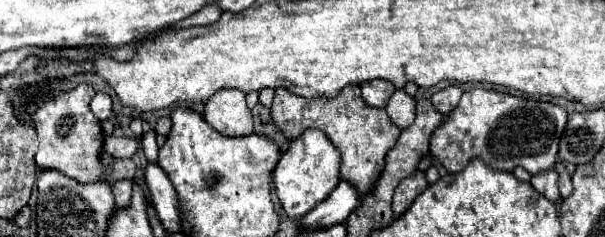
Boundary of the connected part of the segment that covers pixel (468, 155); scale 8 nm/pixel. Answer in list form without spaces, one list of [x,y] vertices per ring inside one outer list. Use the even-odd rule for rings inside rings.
[[[473,88],[461,96],[459,106],[455,106],[445,122],[431,134],[429,150],[431,156],[453,174],[463,170],[473,158],[481,158],[487,166],[501,172],[513,172],[513,168],[523,166],[529,174],[535,174],[555,166],[565,124],[567,112],[561,106]]]

